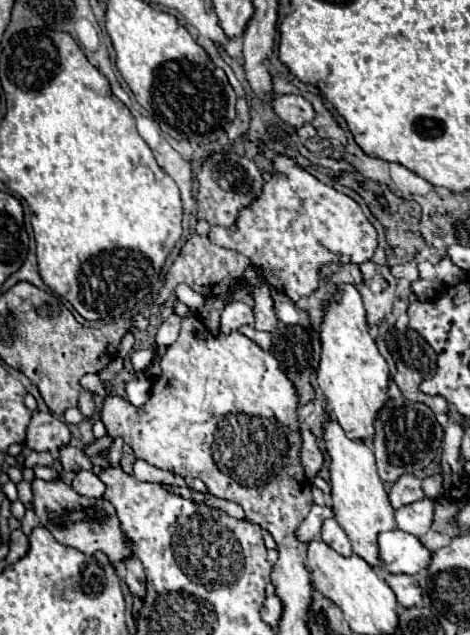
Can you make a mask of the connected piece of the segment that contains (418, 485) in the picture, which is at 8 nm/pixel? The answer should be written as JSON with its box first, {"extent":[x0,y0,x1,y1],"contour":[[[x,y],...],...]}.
{"extent":[390,474,426,508],"contour":[[[404,474],[396,484],[392,484],[390,502],[394,508],[412,504],[412,502],[422,500],[422,498],[426,498],[426,494],[422,490],[422,480],[412,476],[412,474]]]}

